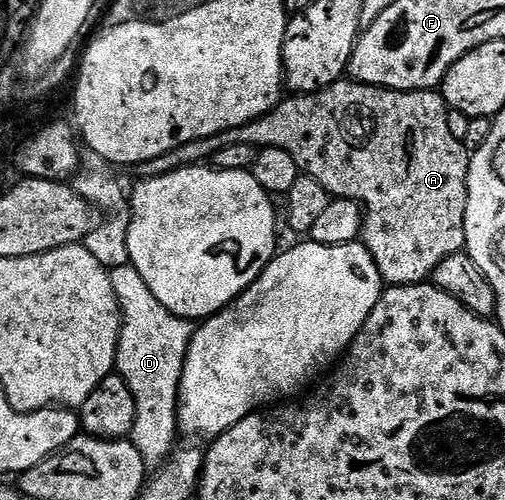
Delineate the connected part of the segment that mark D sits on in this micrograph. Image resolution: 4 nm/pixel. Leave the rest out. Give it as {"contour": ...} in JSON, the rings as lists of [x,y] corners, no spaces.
{"contour":[[[127,265],[112,269],[110,274],[114,285],[114,297],[118,297],[120,302],[120,336],[114,371],[122,377],[122,381],[126,381],[126,385],[130,385],[130,393],[134,393],[136,416],[134,417],[134,429],[130,436],[132,444],[138,449],[138,453],[142,453],[144,464],[156,469],[167,463],[168,456],[172,454],[178,443],[176,440],[176,435],[178,436],[176,421],[178,393],[184,373],[184,362],[192,341],[194,323],[191,319],[183,319],[170,313],[170,309],[166,309],[166,305],[162,305],[162,301],[158,301],[158,297],[150,293],[150,285],[142,281],[142,273],[138,273],[138,269]]]}

